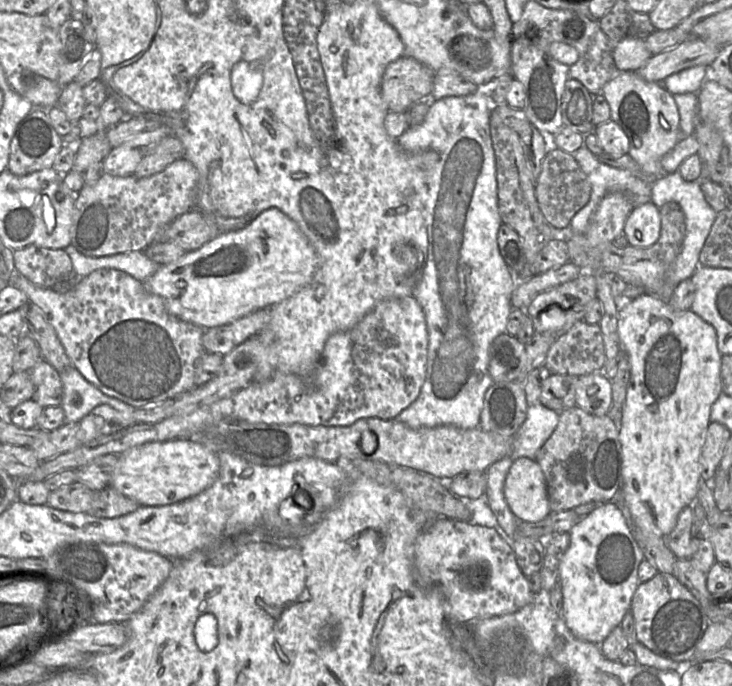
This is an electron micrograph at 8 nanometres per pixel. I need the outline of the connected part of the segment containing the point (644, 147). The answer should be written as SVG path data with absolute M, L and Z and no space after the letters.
M619 71L604 85L601 94L610 106L611 120L623 129L629 139L627 154L652 178L667 174L661 166L661 159L680 139L688 137L680 130L680 116L673 95L656 82L648 82L631 71Z

